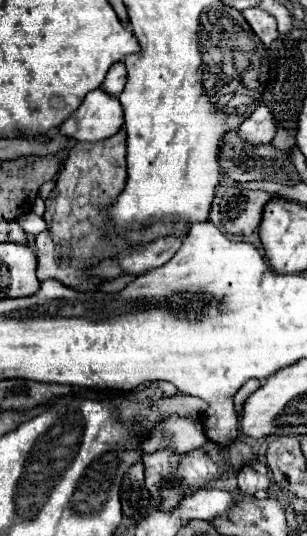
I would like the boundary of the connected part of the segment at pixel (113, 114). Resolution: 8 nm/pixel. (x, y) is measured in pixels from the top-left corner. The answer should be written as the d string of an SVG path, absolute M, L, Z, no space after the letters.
M98 88L88 92L80 108L58 130L80 142L96 142L114 136L122 126L124 108L120 100Z

